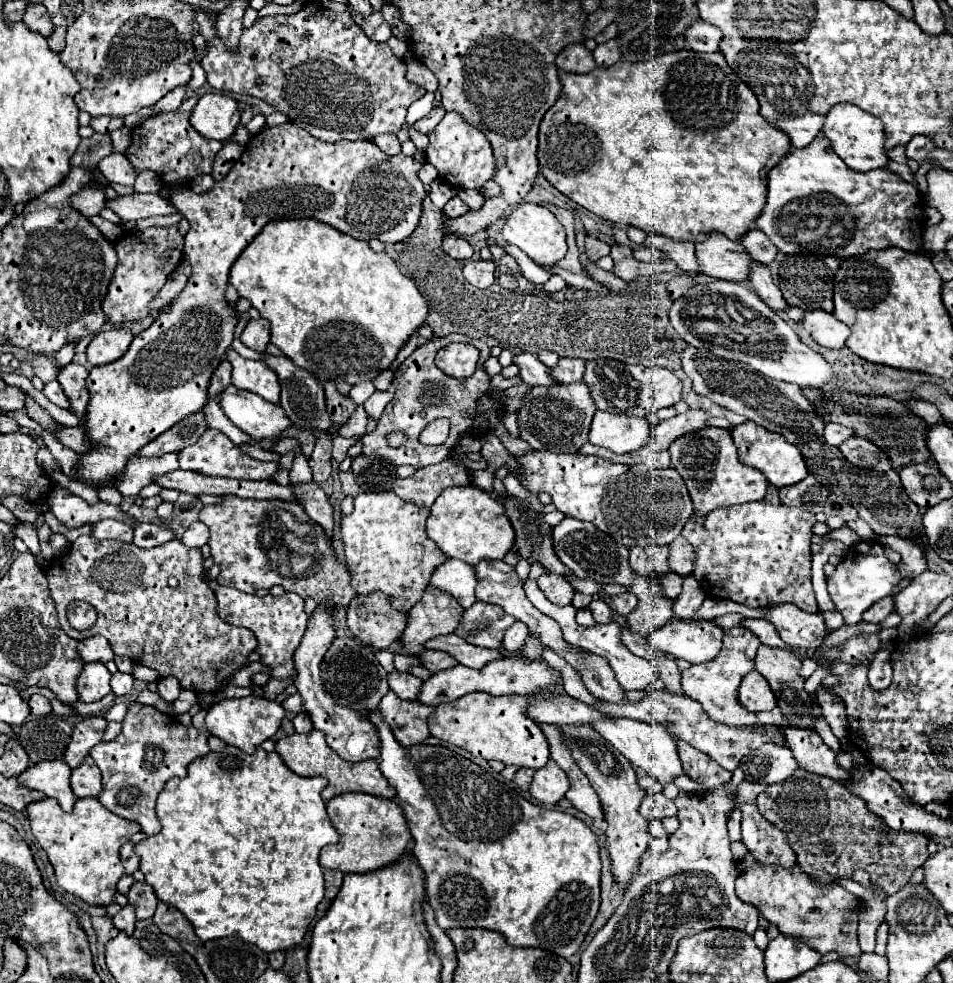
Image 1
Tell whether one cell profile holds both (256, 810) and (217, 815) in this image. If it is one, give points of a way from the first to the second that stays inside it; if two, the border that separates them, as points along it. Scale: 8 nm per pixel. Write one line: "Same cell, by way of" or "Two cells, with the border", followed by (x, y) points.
Same cell, by way of (238, 813)

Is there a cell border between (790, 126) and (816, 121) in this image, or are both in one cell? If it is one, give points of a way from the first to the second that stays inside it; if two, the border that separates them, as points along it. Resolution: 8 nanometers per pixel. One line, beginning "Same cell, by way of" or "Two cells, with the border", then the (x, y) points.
Same cell, by way of (803, 124)

